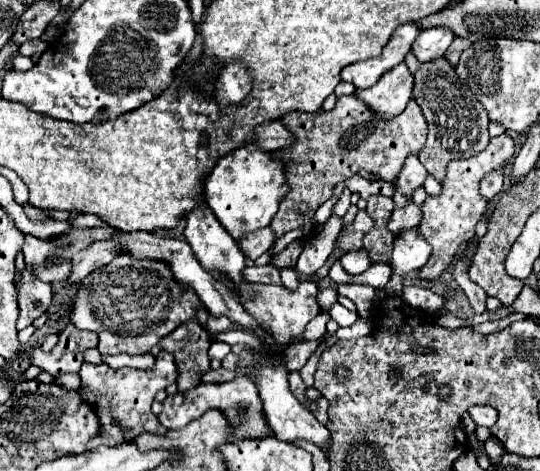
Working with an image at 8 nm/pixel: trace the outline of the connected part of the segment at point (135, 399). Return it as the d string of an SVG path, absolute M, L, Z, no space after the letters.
M161 350L155 358L155 366L147 370L135 370L135 368L119 368L113 370L107 364L83 364L79 370L81 376L81 398L85 402L93 402L97 416L101 418L101 434L89 442L87 450L95 450L97 446L115 446L117 442L123 442L127 438L135 438L141 432L151 434L165 434L167 428L163 428L155 414L151 412L151 402L155 394L169 384L177 380L177 366L173 362L173 356Z

